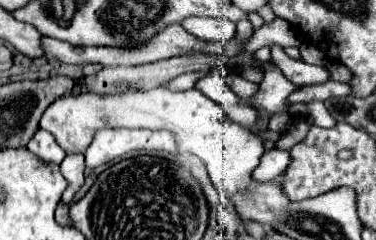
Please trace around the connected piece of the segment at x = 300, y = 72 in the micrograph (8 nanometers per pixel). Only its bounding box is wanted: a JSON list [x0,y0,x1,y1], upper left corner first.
[271,45,329,85]

